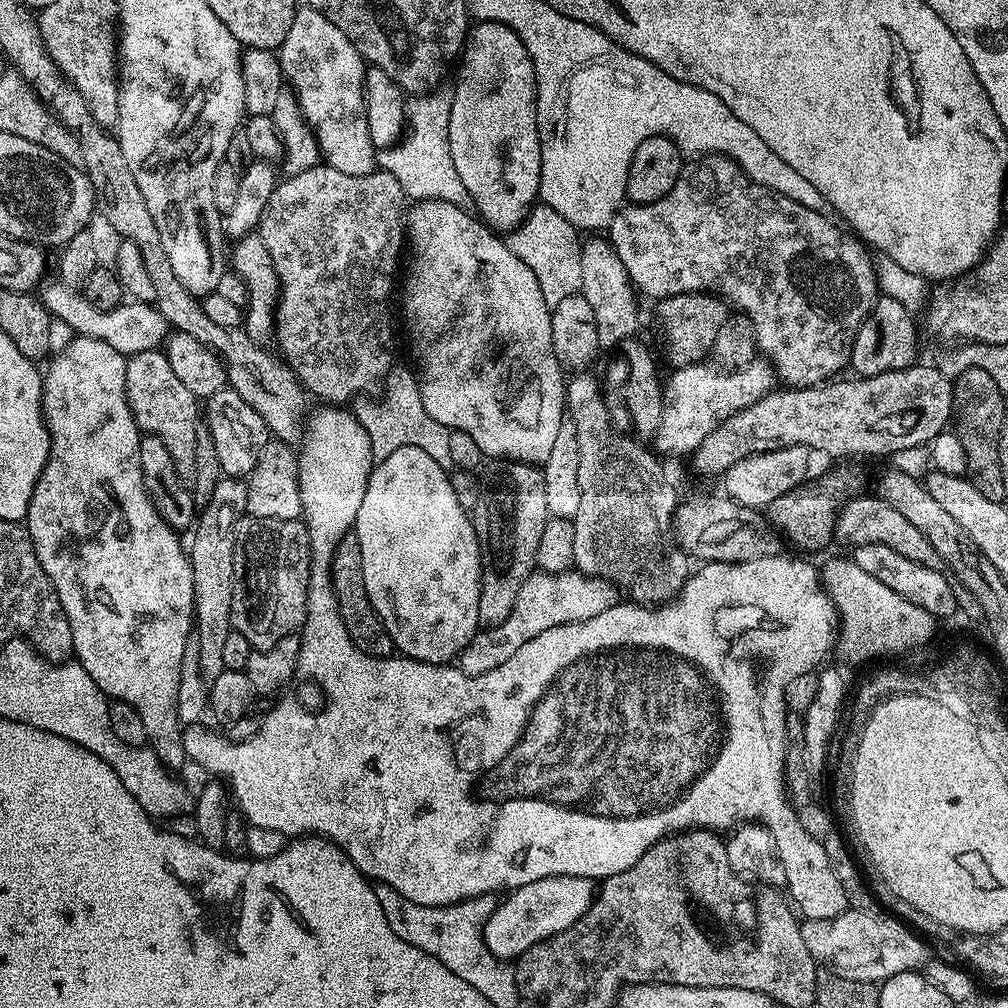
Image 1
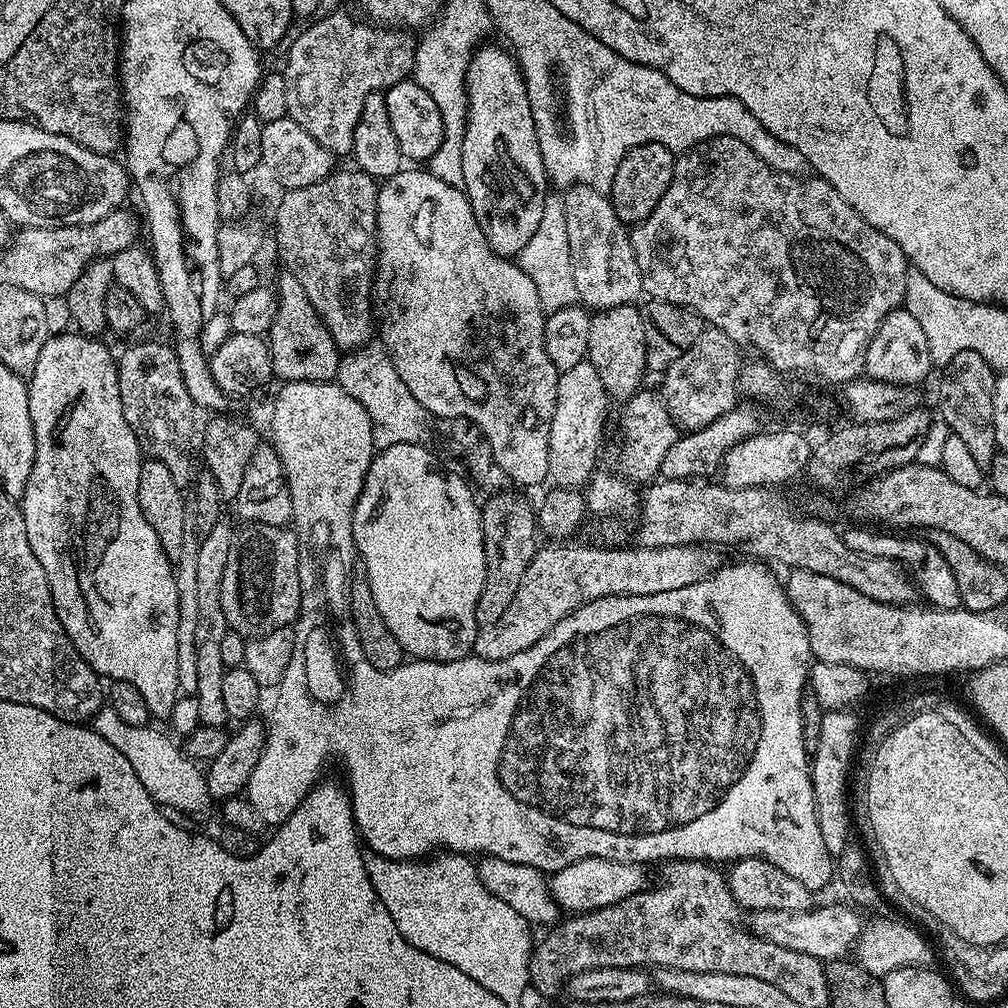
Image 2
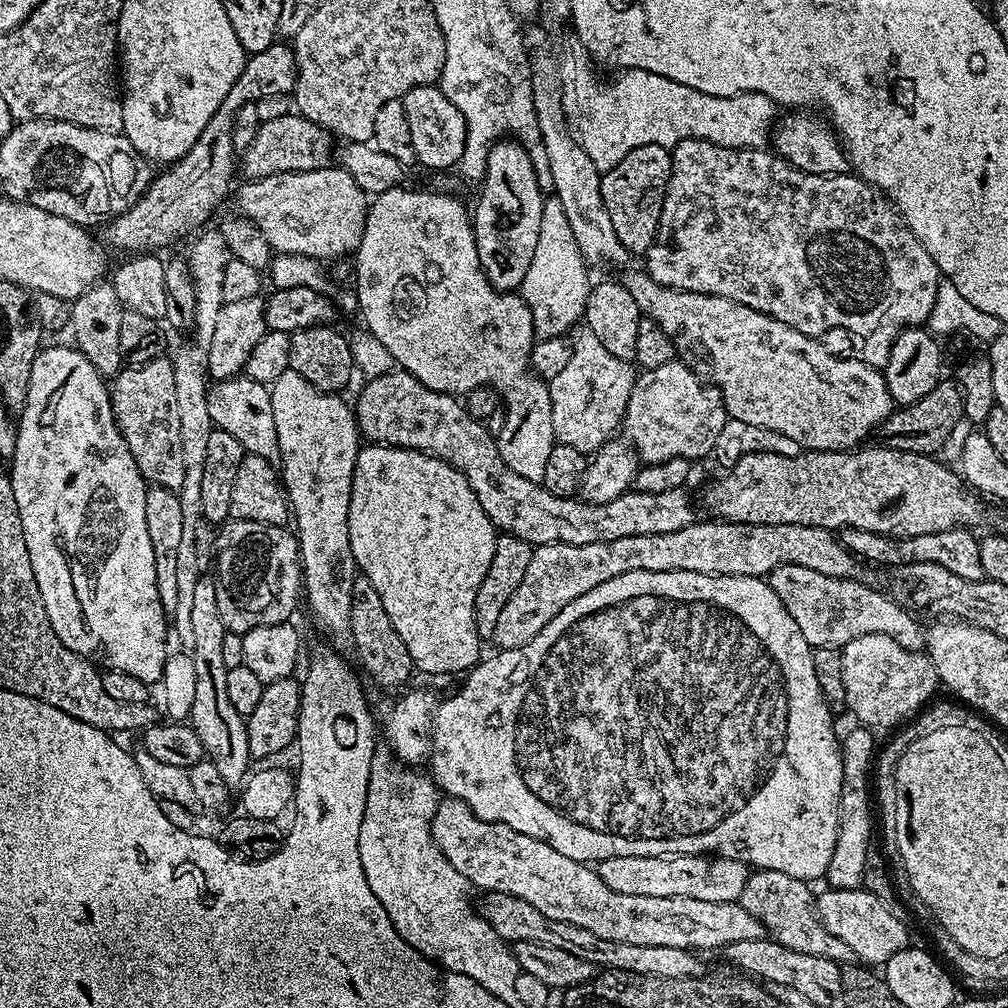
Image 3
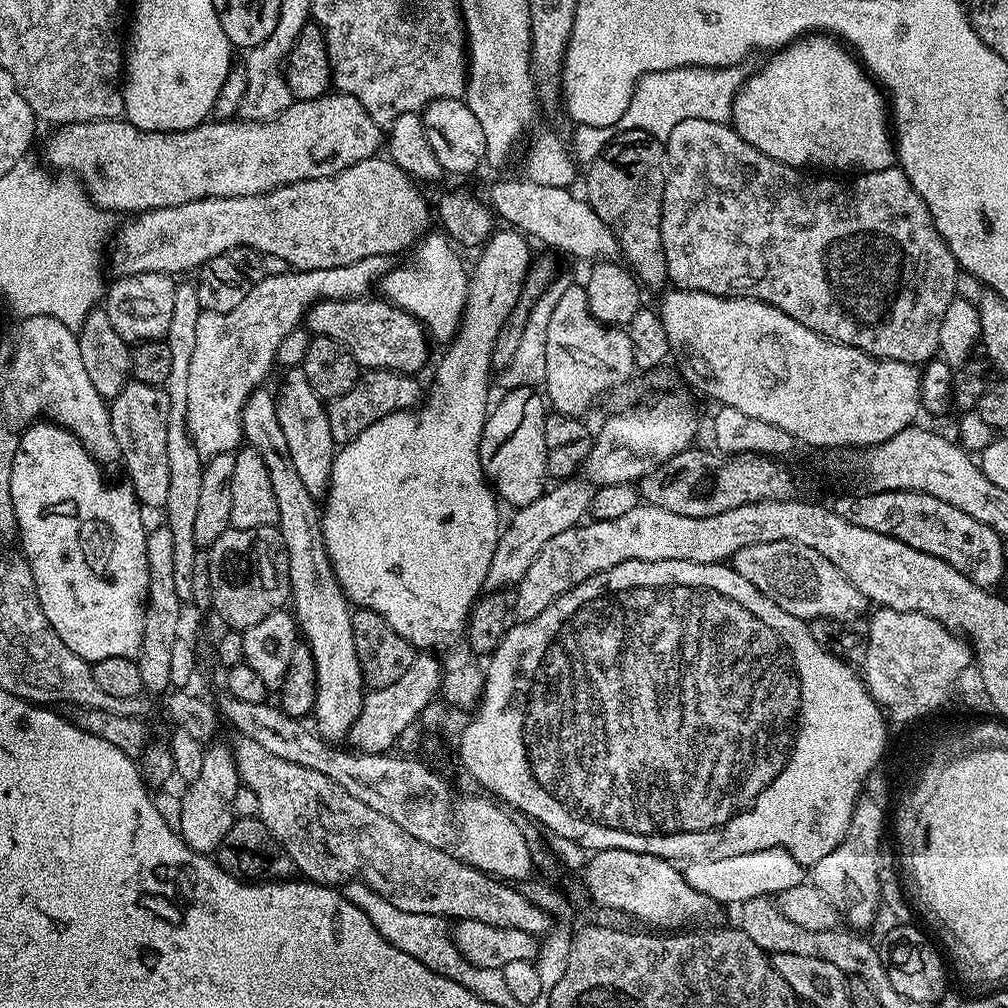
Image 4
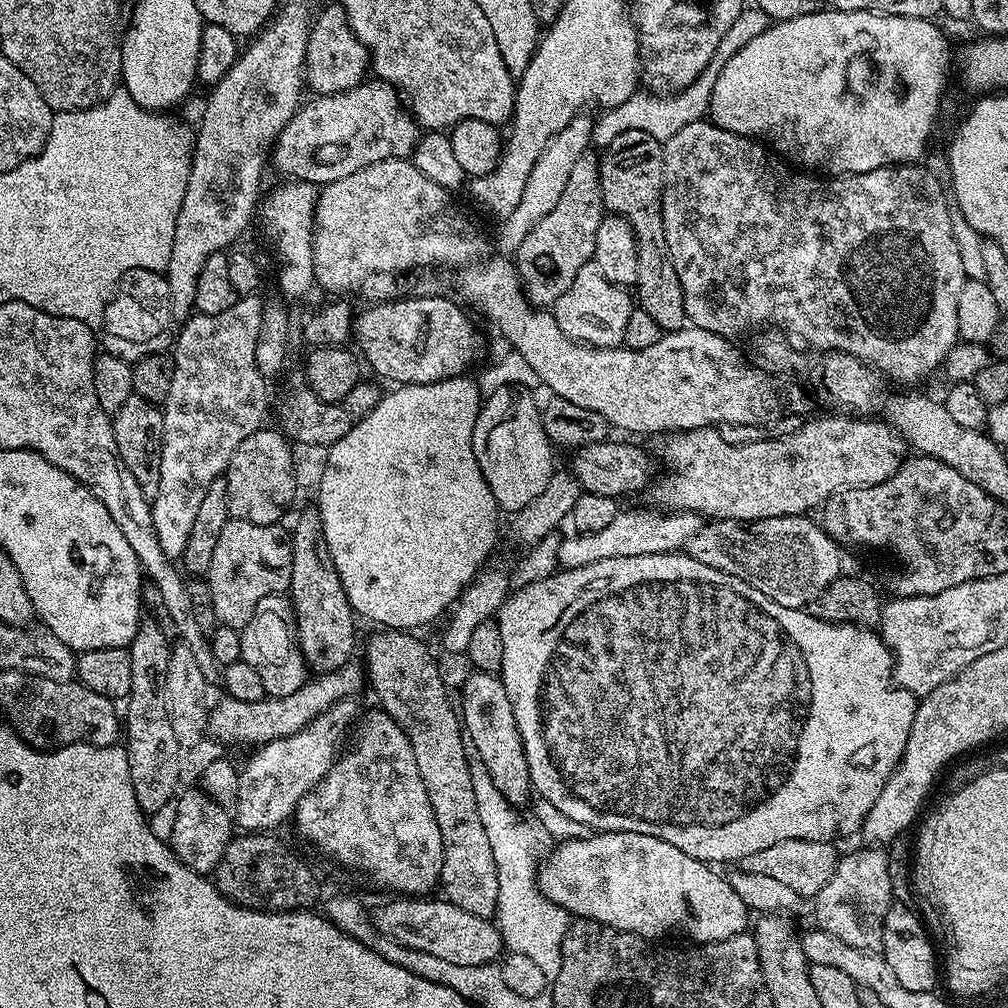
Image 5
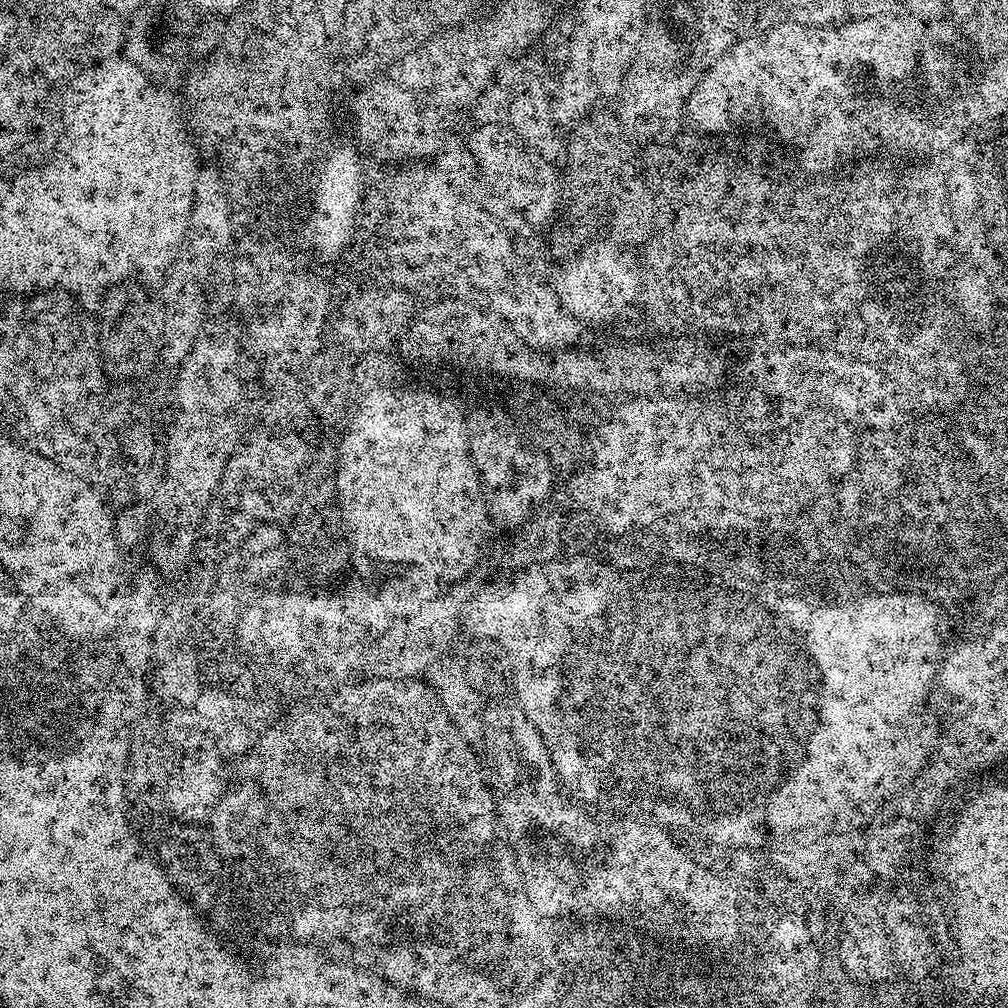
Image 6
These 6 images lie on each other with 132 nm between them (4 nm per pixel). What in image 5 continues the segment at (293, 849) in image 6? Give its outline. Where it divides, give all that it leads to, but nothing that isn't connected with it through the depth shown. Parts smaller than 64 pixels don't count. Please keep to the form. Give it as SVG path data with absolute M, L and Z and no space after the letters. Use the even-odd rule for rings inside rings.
M383 710L375 711L359 721L356 748L337 755L331 770L296 803L294 825L306 843L313 844L322 855L337 860L342 867L369 876L378 887L389 888L392 894L416 898L431 893L428 891L439 885L444 861L442 830L438 830L422 774L418 774L408 733L393 716Z

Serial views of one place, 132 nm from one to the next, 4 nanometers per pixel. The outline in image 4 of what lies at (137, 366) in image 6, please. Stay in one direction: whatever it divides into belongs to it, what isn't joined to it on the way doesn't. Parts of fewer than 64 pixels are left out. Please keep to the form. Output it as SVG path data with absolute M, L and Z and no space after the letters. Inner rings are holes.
M143 272L133 276L121 276L113 281L113 284L111 281L106 288L106 311L110 318L110 326L114 326L114 330L118 330L122 339L129 342L164 340L170 330L170 318L174 318L177 281L167 272Z

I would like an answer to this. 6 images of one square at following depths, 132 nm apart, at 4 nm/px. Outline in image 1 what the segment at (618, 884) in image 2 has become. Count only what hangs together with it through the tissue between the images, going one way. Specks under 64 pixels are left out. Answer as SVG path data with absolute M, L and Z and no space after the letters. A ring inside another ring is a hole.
M577 876L538 878L538 882L513 888L497 903L484 927L484 941L490 954L505 962L515 961L530 946L574 926L596 899L597 891L593 881Z

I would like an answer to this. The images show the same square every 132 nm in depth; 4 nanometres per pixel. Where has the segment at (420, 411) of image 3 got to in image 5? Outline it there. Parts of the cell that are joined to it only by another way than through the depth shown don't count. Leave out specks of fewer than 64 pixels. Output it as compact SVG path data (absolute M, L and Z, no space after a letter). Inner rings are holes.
M361 382L356 385L356 389L347 400L339 404L331 404L322 402L306 386L292 388L285 394L284 401L280 404L281 425L279 424L279 427L289 441L295 442L297 445L299 445L298 443L309 444L312 448L324 450L334 442L338 442L338 438L347 434L358 421L366 418L366 414L370 414L370 410L374 410L374 406L378 406L381 395L381 389L378 390L367 382Z

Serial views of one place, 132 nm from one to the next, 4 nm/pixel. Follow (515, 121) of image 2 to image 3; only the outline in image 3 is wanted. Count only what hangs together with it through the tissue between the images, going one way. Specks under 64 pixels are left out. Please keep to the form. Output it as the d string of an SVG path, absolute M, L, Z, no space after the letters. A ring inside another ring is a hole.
M498 142L488 152L488 165L484 167L484 175L480 188L480 202L474 208L474 231L476 249L482 262L482 270L495 288L502 292L519 289L520 283L526 278L526 270L530 270L530 258L534 258L534 246L538 243L539 227L542 225L542 210L545 193L540 193L541 177L536 174L528 152L519 143Z

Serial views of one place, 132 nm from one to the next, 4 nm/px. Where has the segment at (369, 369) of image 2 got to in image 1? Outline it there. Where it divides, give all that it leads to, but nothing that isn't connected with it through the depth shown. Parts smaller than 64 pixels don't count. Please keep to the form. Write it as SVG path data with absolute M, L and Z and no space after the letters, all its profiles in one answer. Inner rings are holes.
M395 365L384 379L384 399L378 402L370 402L368 398L359 399L354 406L354 415L362 422L363 429L370 438L371 452L375 461L382 461L402 446L418 446L426 450L434 462L446 470L453 467L450 458L450 433L440 422L434 422L422 406L420 384L417 375Z

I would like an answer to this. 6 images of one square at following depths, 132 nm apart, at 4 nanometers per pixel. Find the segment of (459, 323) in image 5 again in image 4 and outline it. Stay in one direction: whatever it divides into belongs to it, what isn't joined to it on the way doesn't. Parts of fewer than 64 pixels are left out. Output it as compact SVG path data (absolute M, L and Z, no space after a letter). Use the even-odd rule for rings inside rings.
M361 298L358 300L319 300L306 317L306 327L312 336L325 336L348 351L364 370L387 370L405 374L419 373L419 368L428 360L430 337L420 321L415 320L409 312L404 312L384 298Z

